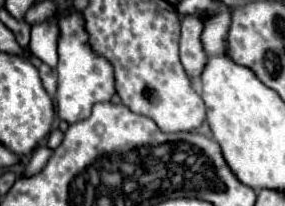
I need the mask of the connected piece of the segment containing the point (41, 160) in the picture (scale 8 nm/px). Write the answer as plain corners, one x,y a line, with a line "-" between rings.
47,146
37,148
37,150
33,152
31,162
29,162
29,164
27,164
27,168
25,168
25,176
31,176
31,174
39,172
39,170
47,164
47,160
49,160
49,156
51,156
51,154
53,154
53,152
51,152

